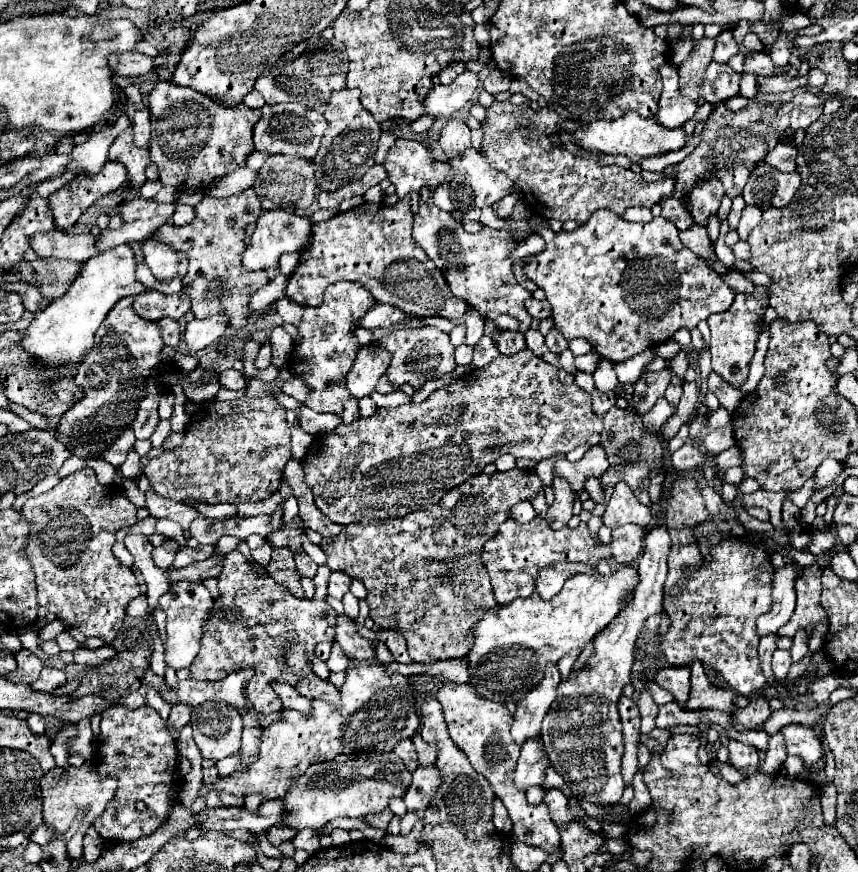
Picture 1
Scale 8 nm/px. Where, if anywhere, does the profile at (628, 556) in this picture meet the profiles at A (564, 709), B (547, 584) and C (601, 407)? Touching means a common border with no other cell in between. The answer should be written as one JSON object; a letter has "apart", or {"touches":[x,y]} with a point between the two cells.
{"A":{"touches":[643,547]},"B":"apart","C":"apart"}

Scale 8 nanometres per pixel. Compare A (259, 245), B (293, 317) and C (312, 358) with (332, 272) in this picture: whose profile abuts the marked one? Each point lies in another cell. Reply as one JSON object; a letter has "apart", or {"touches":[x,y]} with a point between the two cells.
{"A":{"touches":[310,240]},"B":{"touches":[294,302]},"C":{"touches":[348,281]}}

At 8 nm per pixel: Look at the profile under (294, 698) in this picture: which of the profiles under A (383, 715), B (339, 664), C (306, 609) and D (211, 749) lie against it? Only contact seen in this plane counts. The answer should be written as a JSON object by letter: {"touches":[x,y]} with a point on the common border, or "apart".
{"A":{"touches":[300,711]},"B":"apart","C":{"touches":[277,693]},"D":"apart"}

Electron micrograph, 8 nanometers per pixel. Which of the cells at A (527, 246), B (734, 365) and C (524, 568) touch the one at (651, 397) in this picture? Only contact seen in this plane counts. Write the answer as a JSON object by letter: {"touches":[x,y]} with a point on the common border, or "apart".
{"A":"apart","B":"apart","C":"apart"}

